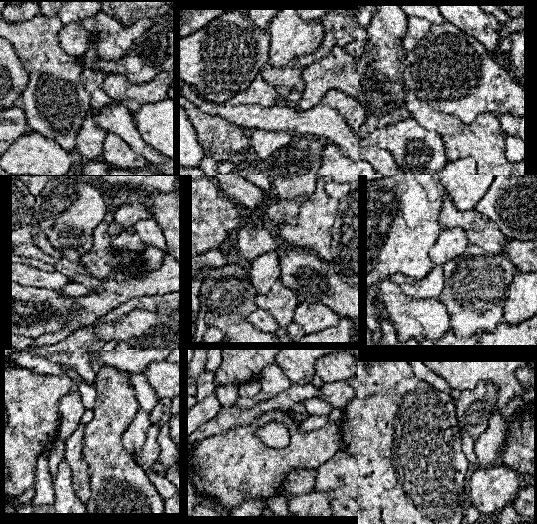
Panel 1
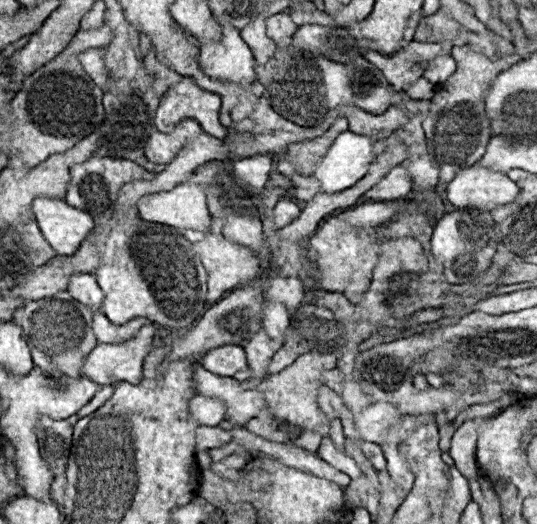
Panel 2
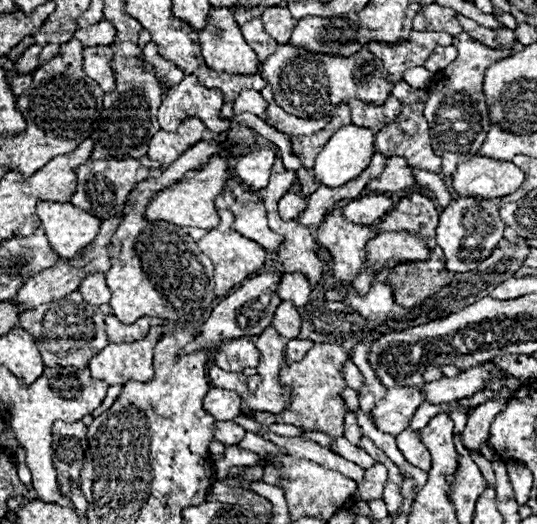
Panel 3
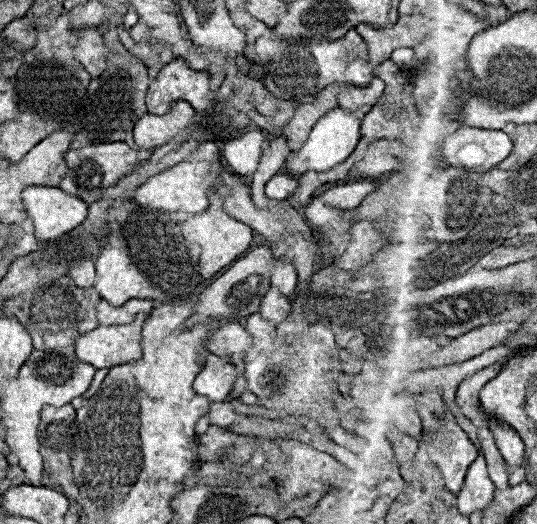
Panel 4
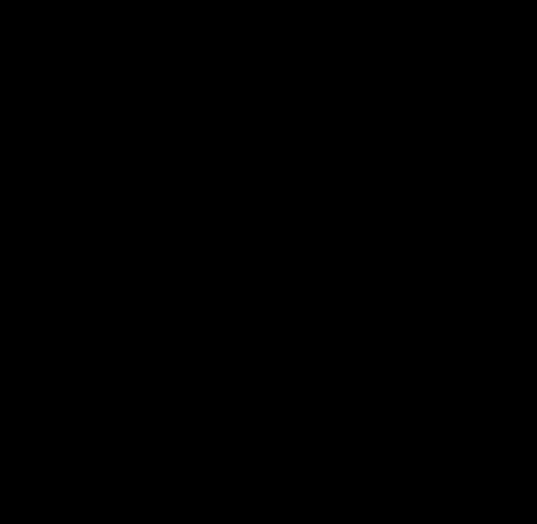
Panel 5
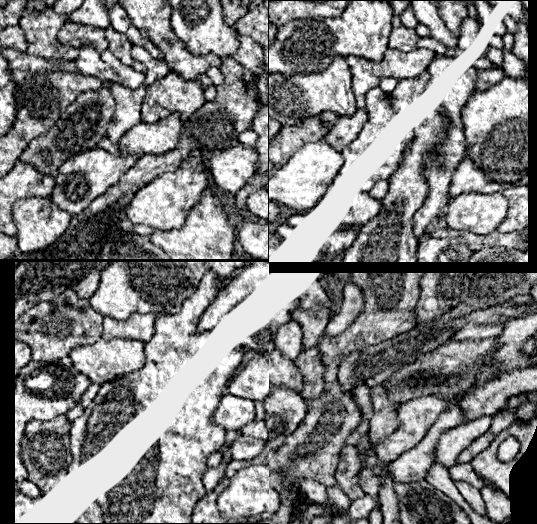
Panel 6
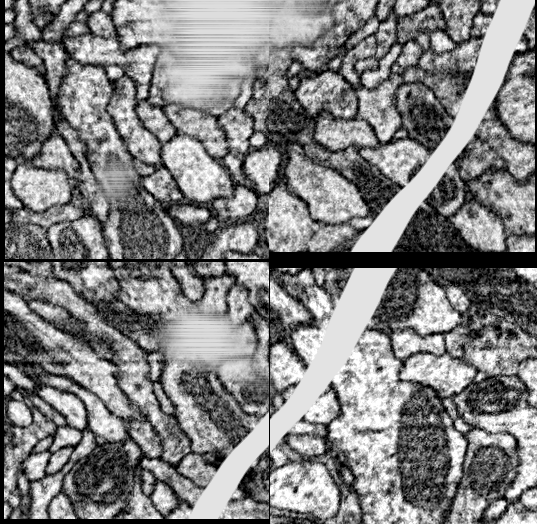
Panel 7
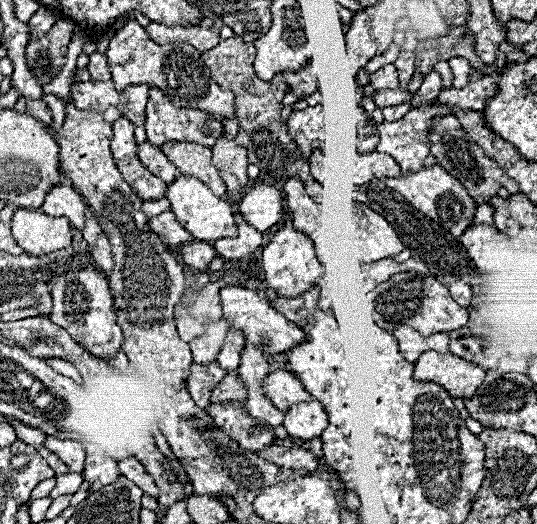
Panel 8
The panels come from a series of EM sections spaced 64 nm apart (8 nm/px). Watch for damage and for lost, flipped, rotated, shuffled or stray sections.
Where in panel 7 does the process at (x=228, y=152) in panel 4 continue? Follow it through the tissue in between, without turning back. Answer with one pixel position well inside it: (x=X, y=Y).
(x=267, y=169)

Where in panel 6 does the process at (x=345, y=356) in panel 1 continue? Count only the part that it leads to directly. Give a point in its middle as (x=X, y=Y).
(x=234, y=414)

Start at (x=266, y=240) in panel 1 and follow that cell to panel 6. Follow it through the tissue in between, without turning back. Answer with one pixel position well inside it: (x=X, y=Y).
(x=289, y=338)

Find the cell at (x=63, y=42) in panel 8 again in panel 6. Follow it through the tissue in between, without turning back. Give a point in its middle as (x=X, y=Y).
(x=452, y=12)

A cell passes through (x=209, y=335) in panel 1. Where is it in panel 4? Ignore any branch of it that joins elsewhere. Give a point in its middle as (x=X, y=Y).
(x=354, y=362)

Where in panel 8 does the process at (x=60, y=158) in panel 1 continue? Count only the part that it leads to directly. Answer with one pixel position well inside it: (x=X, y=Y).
(x=38, y=234)

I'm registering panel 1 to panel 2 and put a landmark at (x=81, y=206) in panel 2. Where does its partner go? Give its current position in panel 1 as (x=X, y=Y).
(x=429, y=171)

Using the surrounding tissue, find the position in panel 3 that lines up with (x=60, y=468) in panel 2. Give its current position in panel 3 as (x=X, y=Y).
(x=74, y=469)

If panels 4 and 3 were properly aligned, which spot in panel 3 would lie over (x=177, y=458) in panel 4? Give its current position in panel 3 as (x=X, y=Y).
(x=189, y=475)

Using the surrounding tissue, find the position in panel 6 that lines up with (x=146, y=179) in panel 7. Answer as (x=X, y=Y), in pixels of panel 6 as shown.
(x=370, y=204)

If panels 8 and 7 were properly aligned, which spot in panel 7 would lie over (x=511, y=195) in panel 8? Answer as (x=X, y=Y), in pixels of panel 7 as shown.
(x=500, y=178)

